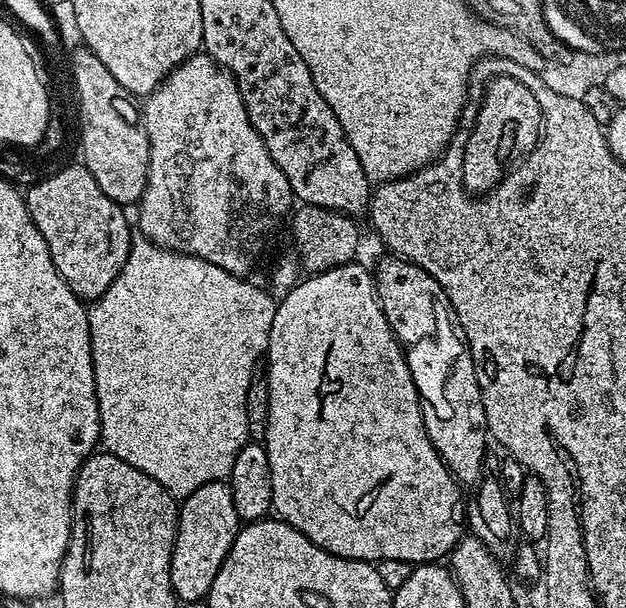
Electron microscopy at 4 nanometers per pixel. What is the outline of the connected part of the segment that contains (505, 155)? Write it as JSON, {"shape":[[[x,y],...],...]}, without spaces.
{"shape":[[[518,76],[496,77],[488,80],[490,83],[473,129],[462,144],[461,183],[472,195],[492,191],[504,179],[512,164],[511,159],[517,161],[528,155],[537,146],[541,136],[542,111],[535,95],[523,85]]]}

